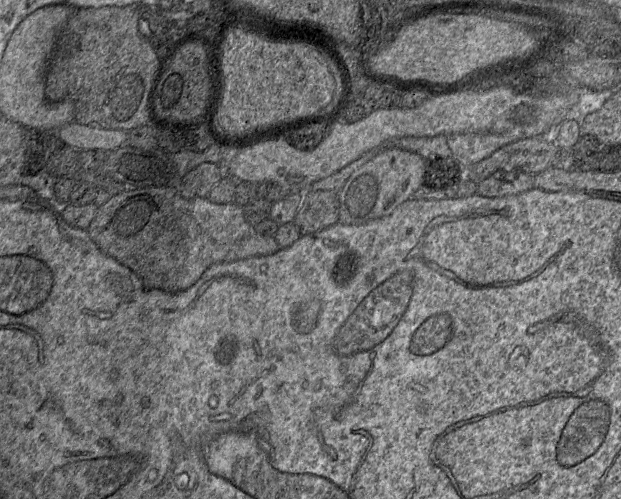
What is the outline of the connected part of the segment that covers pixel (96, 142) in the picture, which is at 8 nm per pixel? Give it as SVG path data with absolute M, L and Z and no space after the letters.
M71 122L60 127L58 137L77 150L114 150L127 143L128 131Z

